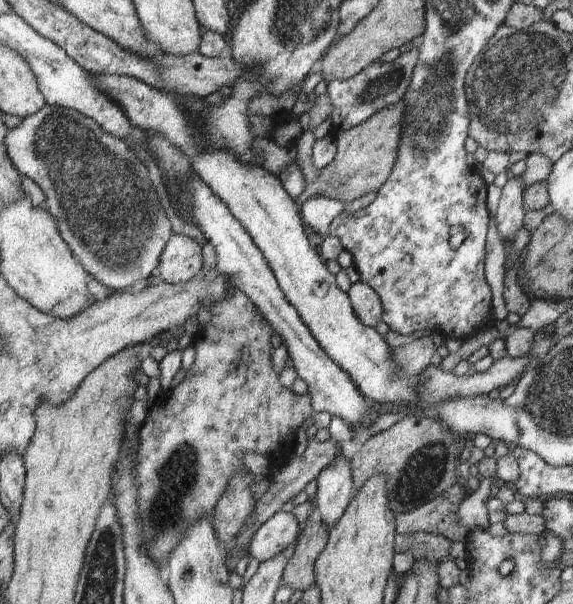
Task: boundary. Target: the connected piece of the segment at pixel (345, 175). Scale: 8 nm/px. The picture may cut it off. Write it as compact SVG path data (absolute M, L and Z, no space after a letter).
M403 99L393 105L376 111L367 121L339 132L334 141L336 154L333 161L326 165L317 179L306 186L303 193L297 197L299 209L303 203L313 196L325 196L329 199L351 202L368 191L377 191L387 179L389 172L396 162L396 153L400 140L400 127L404 116Z

